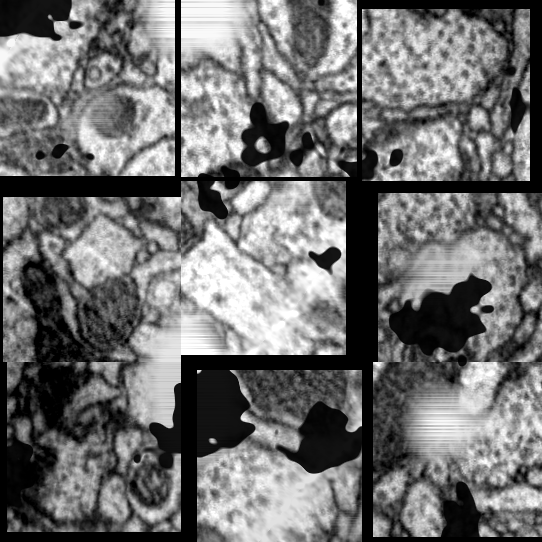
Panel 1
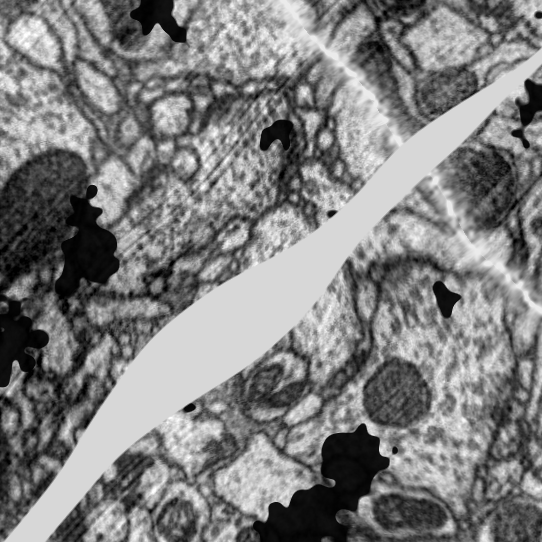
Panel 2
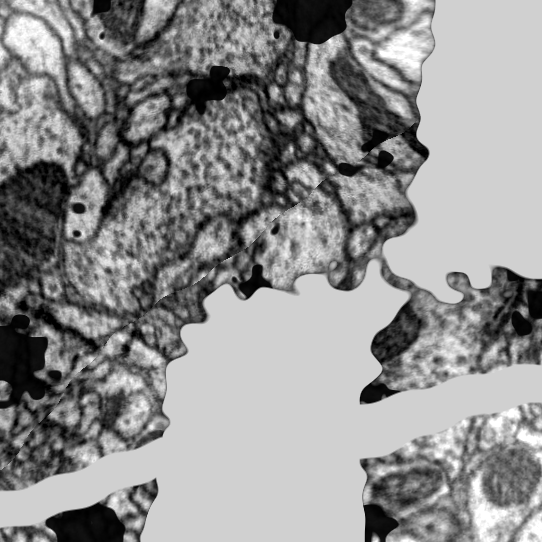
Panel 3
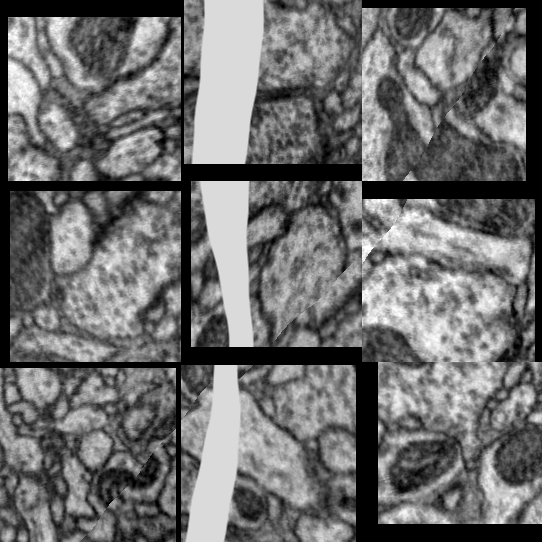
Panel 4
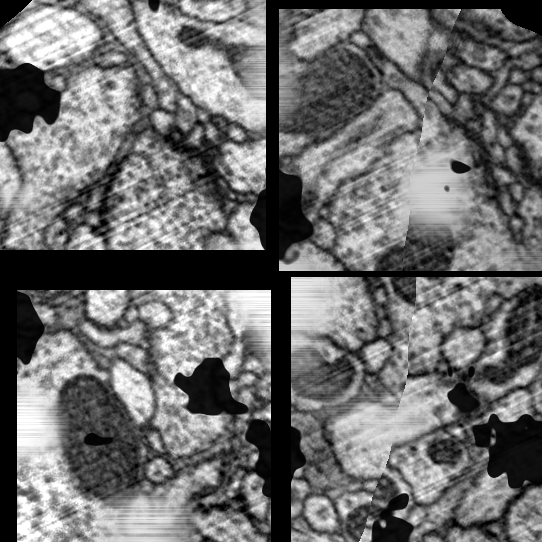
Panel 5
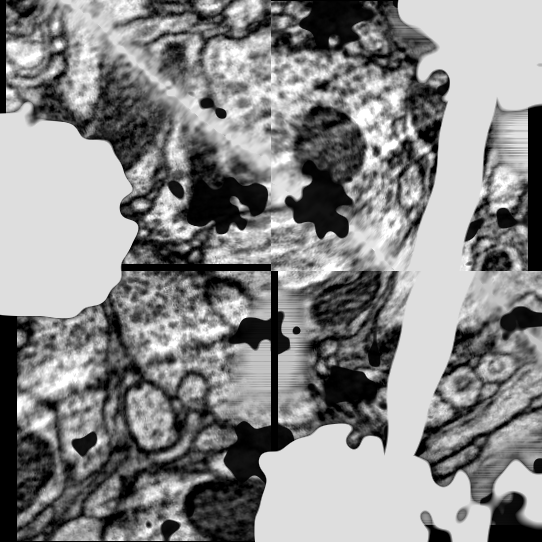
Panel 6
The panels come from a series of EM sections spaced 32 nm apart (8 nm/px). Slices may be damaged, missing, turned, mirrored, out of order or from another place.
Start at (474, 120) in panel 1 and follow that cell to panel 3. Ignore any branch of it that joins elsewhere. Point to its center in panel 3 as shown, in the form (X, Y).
(276, 97)

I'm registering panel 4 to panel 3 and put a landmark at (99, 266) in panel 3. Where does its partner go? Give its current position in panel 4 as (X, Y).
(98, 295)

